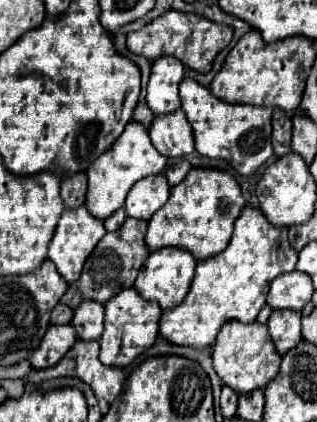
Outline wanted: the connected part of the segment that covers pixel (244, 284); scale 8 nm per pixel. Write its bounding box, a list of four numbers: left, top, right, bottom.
[160,207,298,349]

